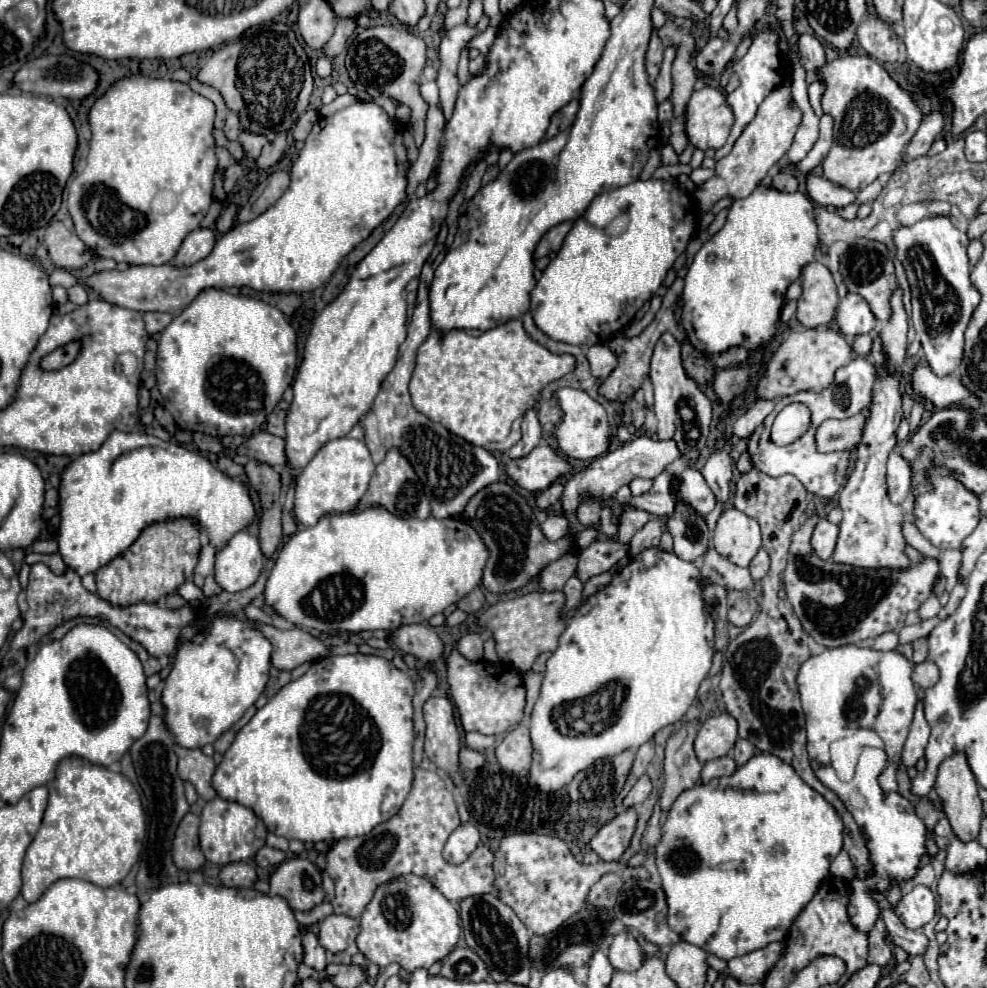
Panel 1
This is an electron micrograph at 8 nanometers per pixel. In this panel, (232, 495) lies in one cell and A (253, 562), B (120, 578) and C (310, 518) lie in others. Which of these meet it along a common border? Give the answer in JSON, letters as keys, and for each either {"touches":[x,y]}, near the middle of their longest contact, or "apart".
{"A":{"touches":[230,539]},"B":{"touches":[143,530]},"C":"apart"}

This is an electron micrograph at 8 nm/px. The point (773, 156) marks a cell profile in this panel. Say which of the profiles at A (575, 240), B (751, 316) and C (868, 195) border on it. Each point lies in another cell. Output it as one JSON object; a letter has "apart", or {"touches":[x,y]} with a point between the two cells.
{"A":{"touches":[695,203]},"B":{"touches":[748,195]},"C":"apart"}

